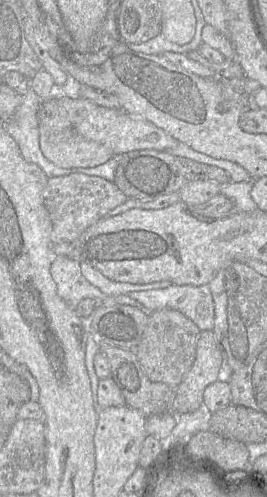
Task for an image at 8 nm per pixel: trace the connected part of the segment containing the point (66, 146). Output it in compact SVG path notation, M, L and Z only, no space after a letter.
M41 105L39 110L39 139L40 148L43 155L53 164L61 168L95 167L105 164L108 160L110 160L113 157L112 151L106 146L98 142L85 139L80 134L78 134L67 118L58 115L41 114Z

